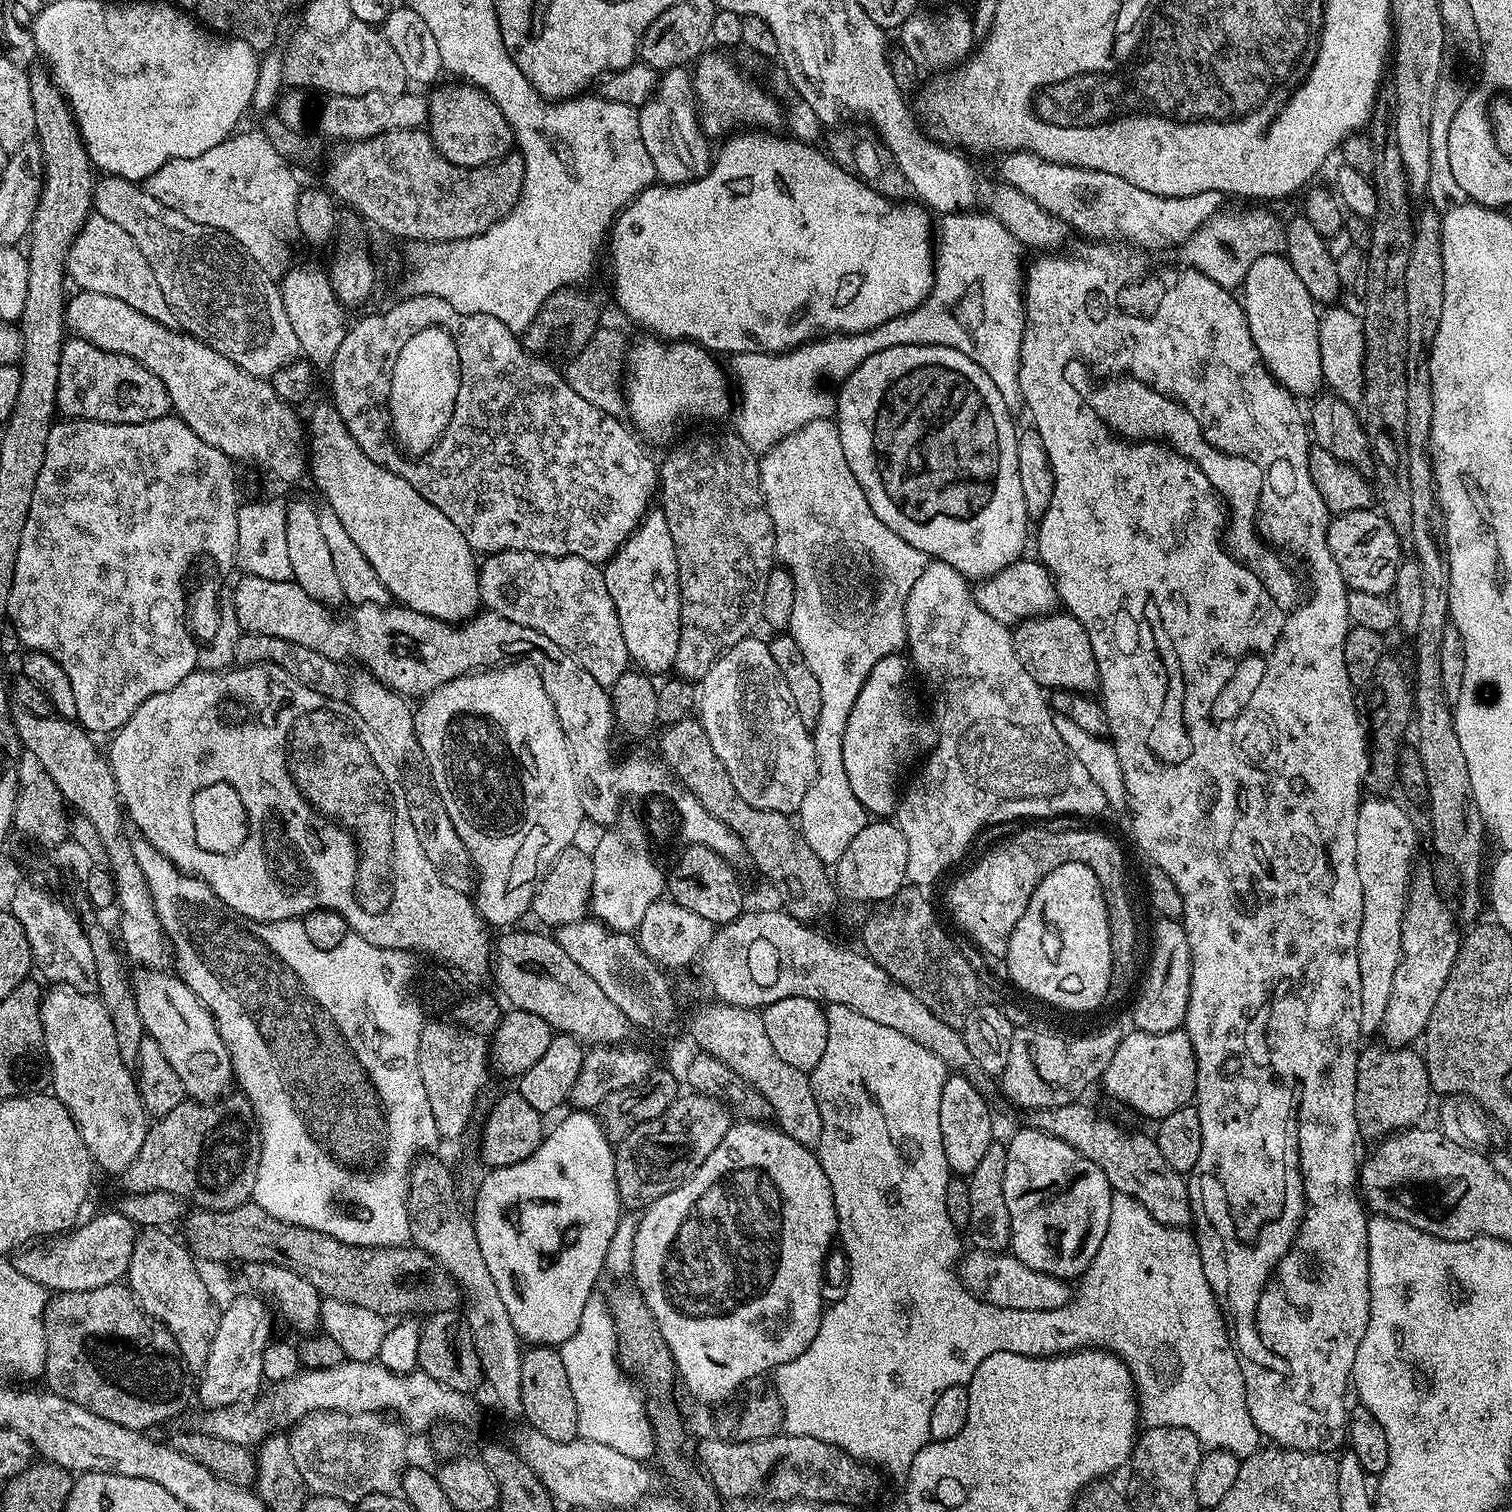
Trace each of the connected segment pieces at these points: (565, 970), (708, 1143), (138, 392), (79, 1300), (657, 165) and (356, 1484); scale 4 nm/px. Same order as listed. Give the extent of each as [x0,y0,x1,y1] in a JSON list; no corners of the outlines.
[[494,930,630,1046],[615,1094,734,1210],[56,335,173,424],[43,1283,188,1432],[638,66,714,184],[287,1412,410,1502]]

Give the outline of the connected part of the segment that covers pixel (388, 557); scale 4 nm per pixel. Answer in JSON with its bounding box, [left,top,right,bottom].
[306,403,482,624]

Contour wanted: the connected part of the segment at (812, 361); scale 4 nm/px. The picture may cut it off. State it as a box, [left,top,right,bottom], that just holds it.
[730,210,1024,454]

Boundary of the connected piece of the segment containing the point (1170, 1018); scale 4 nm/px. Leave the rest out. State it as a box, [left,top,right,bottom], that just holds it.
[1132,919,1190,1034]

